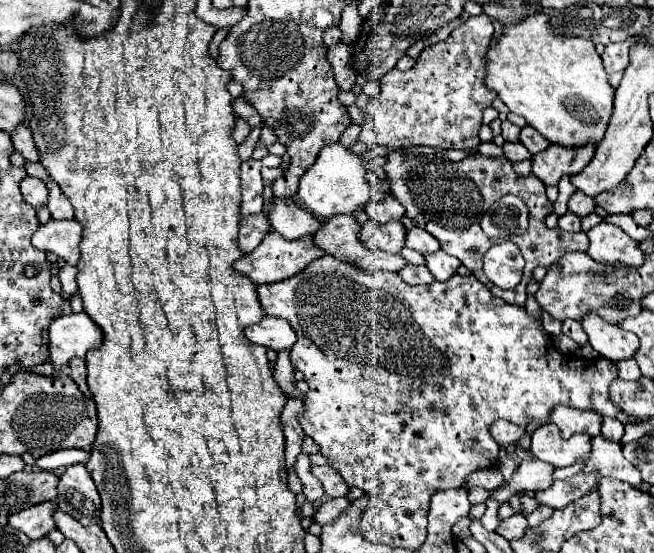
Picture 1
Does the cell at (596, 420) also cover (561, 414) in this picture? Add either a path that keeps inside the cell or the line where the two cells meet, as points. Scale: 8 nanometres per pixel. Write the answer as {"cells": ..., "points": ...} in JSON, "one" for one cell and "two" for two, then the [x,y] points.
{"cells":"one","points":[[579,420]]}

